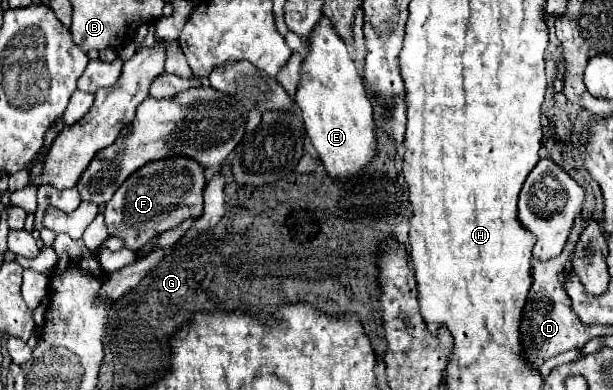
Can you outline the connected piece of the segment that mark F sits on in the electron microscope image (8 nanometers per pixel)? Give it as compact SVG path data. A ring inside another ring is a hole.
M175 156L159 162L149 162L147 166L139 168L133 176L129 176L129 180L123 182L113 194L113 198L107 202L105 224L109 236L121 238L129 250L139 252L141 246L151 242L155 236L175 228L191 216L201 216L203 188L203 168L191 158Z

